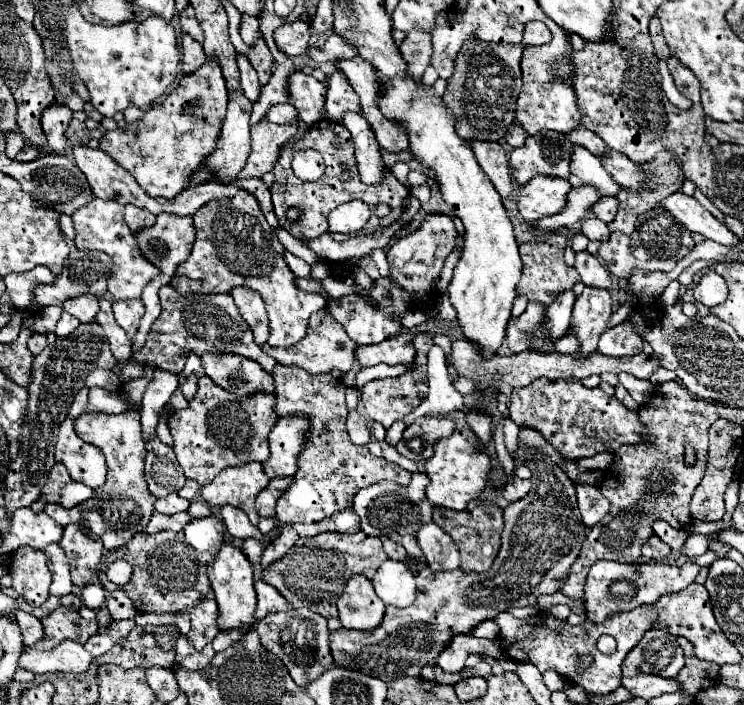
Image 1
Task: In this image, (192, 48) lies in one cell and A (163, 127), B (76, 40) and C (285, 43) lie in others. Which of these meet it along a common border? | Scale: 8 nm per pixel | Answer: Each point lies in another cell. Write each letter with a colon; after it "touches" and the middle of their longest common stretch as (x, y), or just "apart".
A: touches (196, 69)
B: touches (180, 55)
C: apart

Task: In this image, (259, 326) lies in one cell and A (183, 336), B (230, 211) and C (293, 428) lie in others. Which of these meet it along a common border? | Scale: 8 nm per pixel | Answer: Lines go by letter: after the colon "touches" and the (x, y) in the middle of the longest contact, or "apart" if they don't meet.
A: touches (244, 320)
B: touches (263, 303)
C: apart

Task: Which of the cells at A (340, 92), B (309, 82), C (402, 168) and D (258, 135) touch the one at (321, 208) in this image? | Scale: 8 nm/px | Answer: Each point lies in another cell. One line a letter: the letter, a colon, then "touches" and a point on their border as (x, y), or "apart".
A: touches (332, 119)
B: touches (316, 121)
C: touches (399, 180)
D: touches (276, 161)

